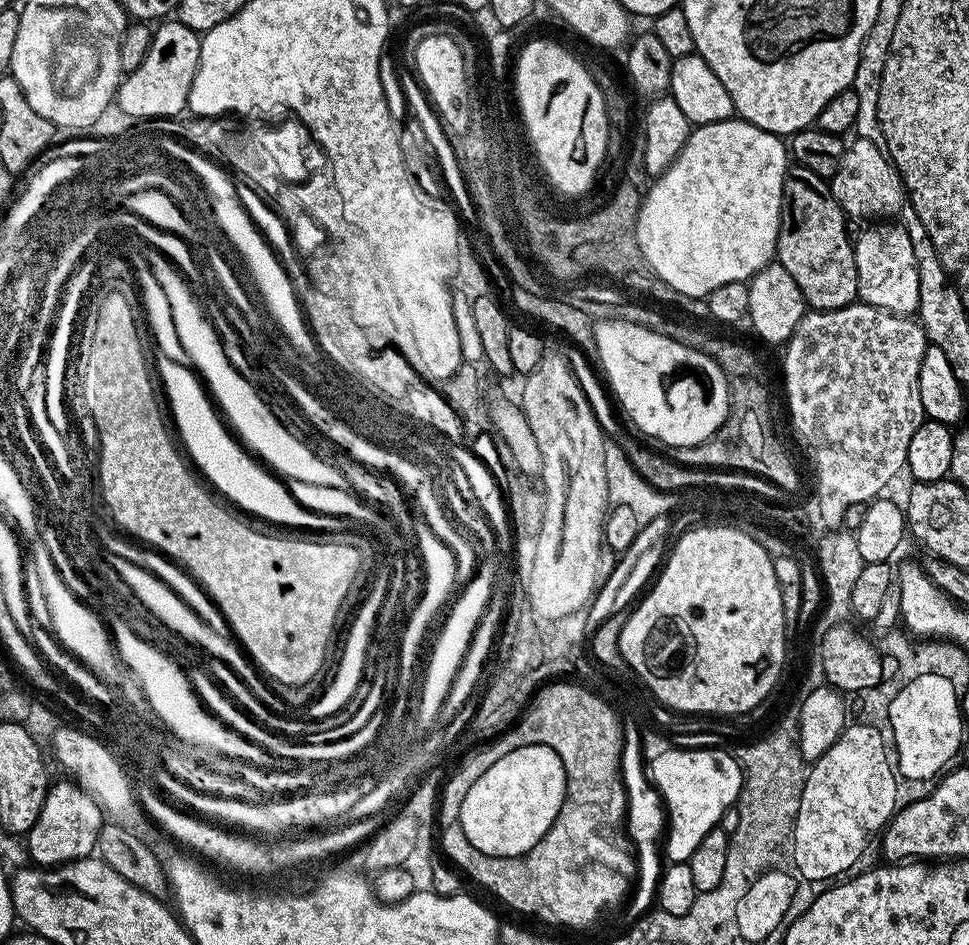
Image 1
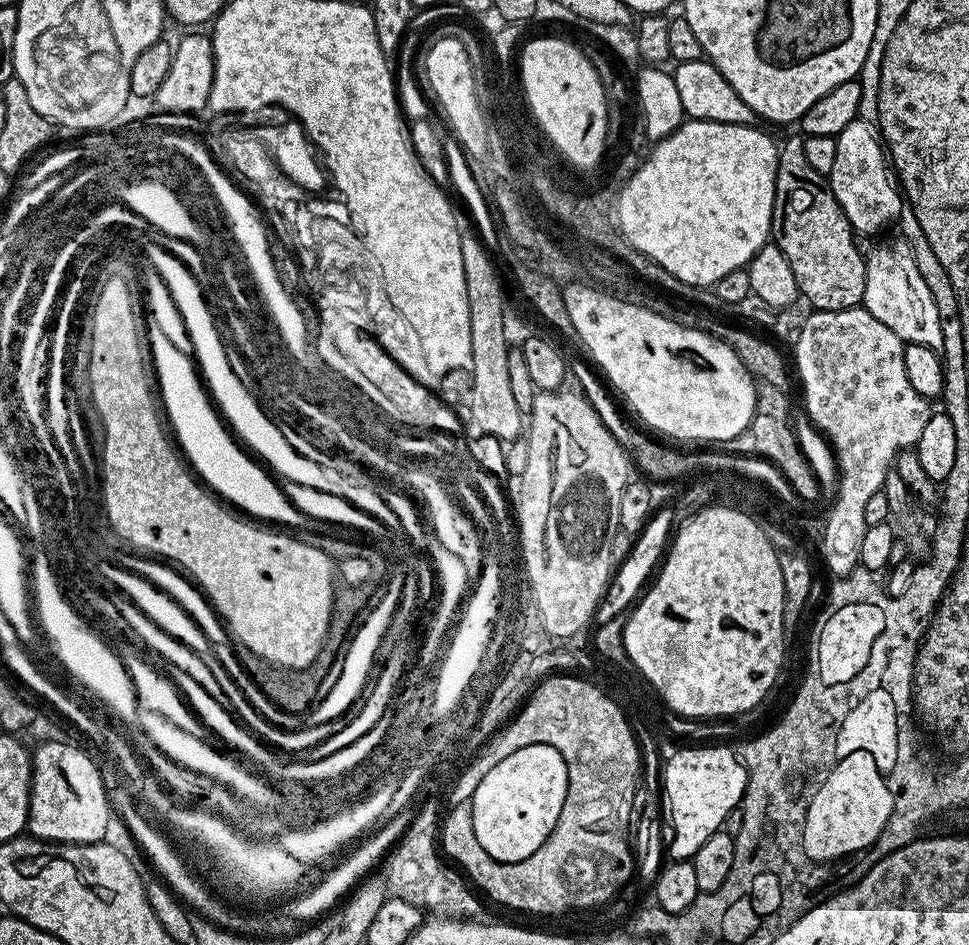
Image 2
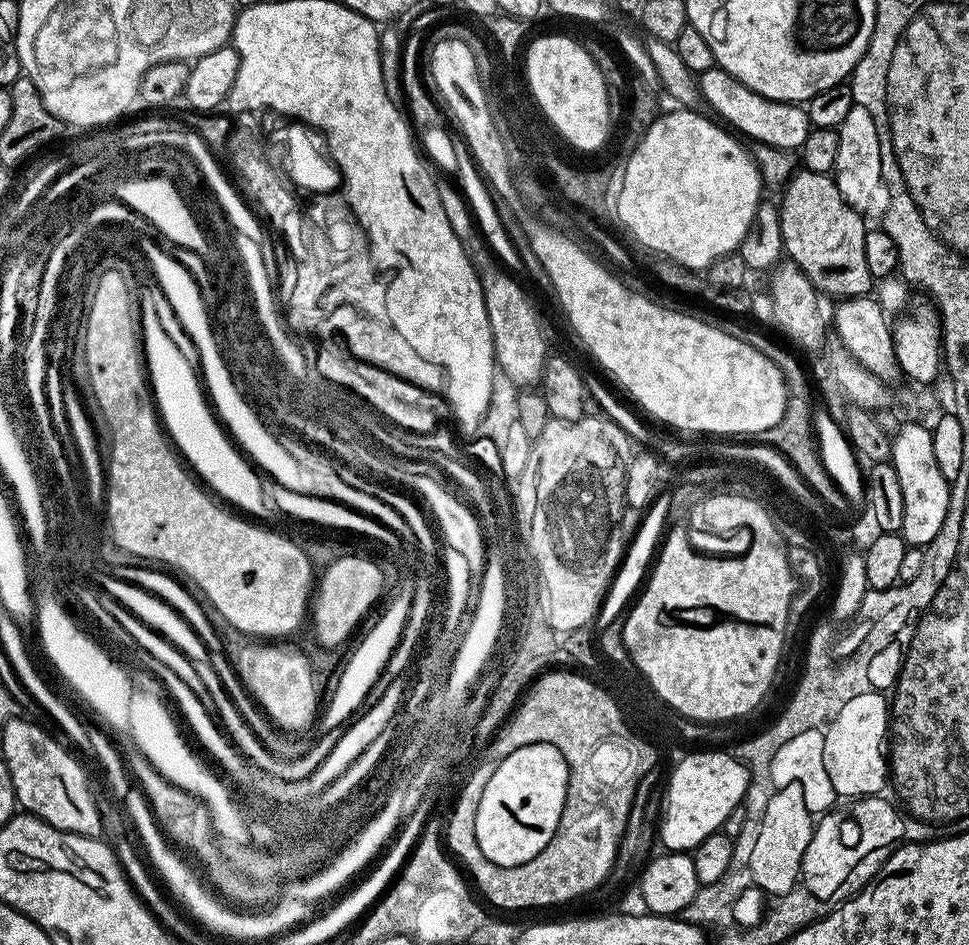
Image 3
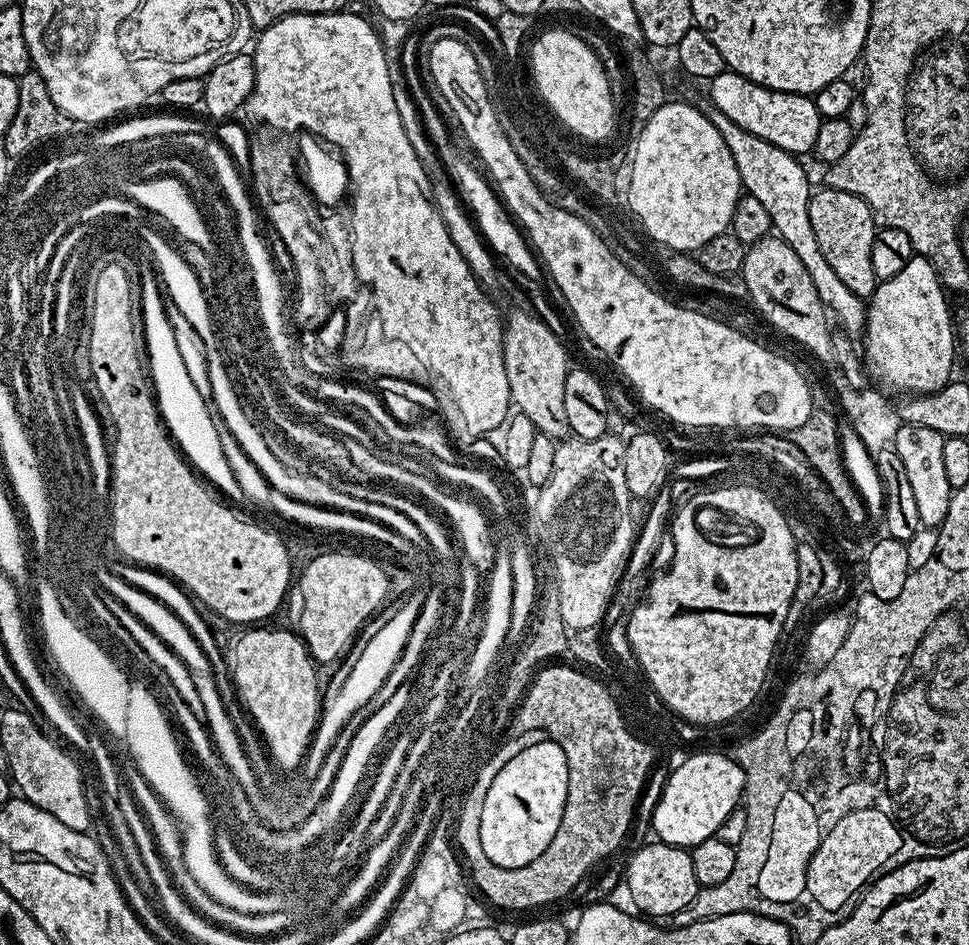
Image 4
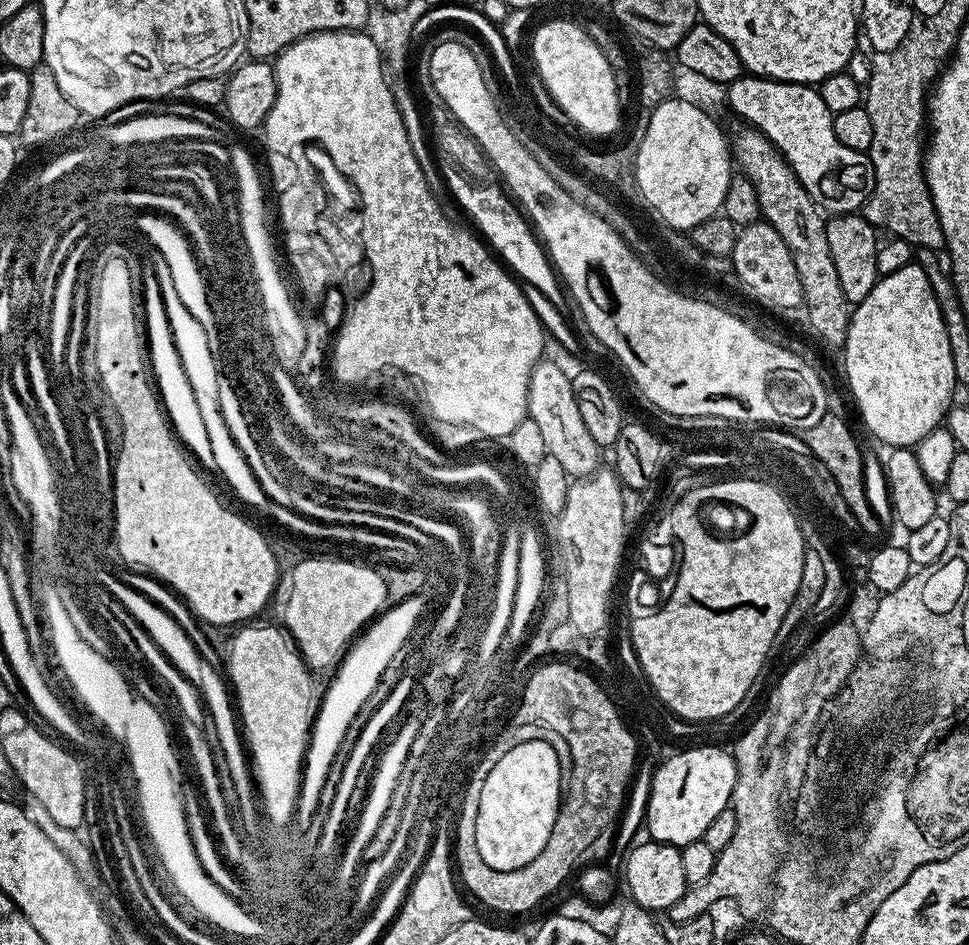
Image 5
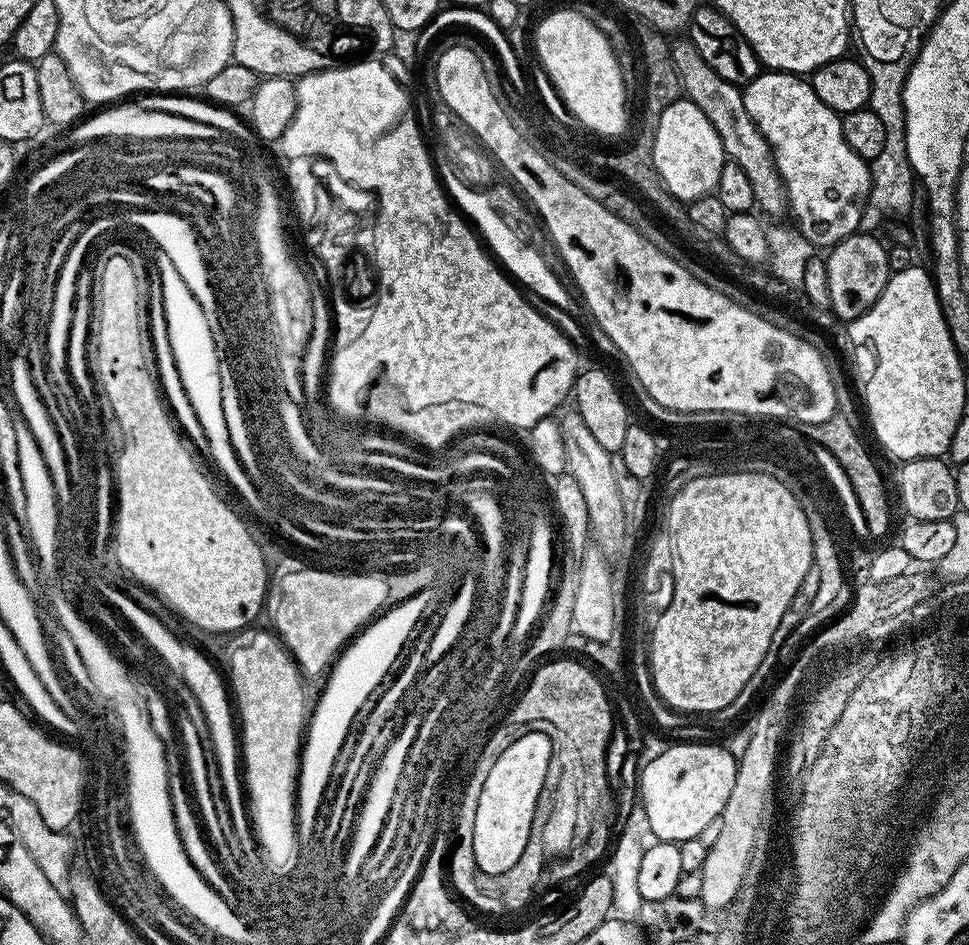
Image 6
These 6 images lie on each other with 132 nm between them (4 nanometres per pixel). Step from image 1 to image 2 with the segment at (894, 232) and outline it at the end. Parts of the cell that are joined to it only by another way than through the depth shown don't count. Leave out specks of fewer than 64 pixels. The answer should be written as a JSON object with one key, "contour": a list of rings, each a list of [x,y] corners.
{"contour":[[[907,239],[888,240],[880,244],[872,253],[867,253],[866,290],[861,300],[868,313],[878,322],[893,330],[905,344],[924,345],[936,351],[943,351],[944,335],[941,328],[941,316],[937,303],[930,294],[930,286],[918,270],[915,251]]]}

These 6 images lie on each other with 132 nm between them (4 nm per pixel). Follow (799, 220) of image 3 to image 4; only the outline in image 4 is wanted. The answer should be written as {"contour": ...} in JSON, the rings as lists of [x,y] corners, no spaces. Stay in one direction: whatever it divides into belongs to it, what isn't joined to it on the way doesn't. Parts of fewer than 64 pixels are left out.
{"contour":[[[827,186],[821,187],[821,192],[818,190],[811,193],[811,200],[809,202],[809,212],[810,212],[810,223],[814,228],[814,236],[818,240],[818,245],[820,245],[822,254],[826,256],[827,262],[829,262],[831,269],[834,270],[835,274],[838,274],[838,278],[842,280],[849,287],[849,289],[854,293],[858,294],[861,298],[870,298],[876,292],[876,285],[878,283],[876,275],[874,274],[874,265],[870,263],[870,246],[874,246],[874,238],[876,237],[877,226],[872,217],[872,211],[870,206],[866,206],[866,202],[862,198],[858,198],[854,194],[850,194],[846,190],[838,190],[837,188],[829,188]]]}

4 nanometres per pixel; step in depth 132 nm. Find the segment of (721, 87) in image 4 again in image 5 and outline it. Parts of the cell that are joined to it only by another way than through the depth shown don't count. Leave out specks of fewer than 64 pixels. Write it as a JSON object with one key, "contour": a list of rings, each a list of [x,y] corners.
{"contour":[[[745,74],[740,79],[735,80],[733,84],[727,85],[728,104],[736,112],[741,112],[743,119],[752,127],[757,128],[760,133],[771,142],[777,150],[783,154],[784,159],[788,161],[789,168],[794,170],[796,177],[802,182],[804,189],[810,194],[810,198],[816,204],[820,205],[821,209],[828,214],[856,214],[864,207],[864,203],[870,198],[870,194],[874,190],[874,166],[870,162],[870,158],[866,152],[858,150],[850,150],[850,146],[842,146],[842,142],[838,142],[838,138],[834,138],[834,126],[832,125],[833,112],[828,109],[826,102],[822,102],[819,91],[815,87],[807,84],[787,84],[784,80],[769,80],[762,76],[754,76]]]}

